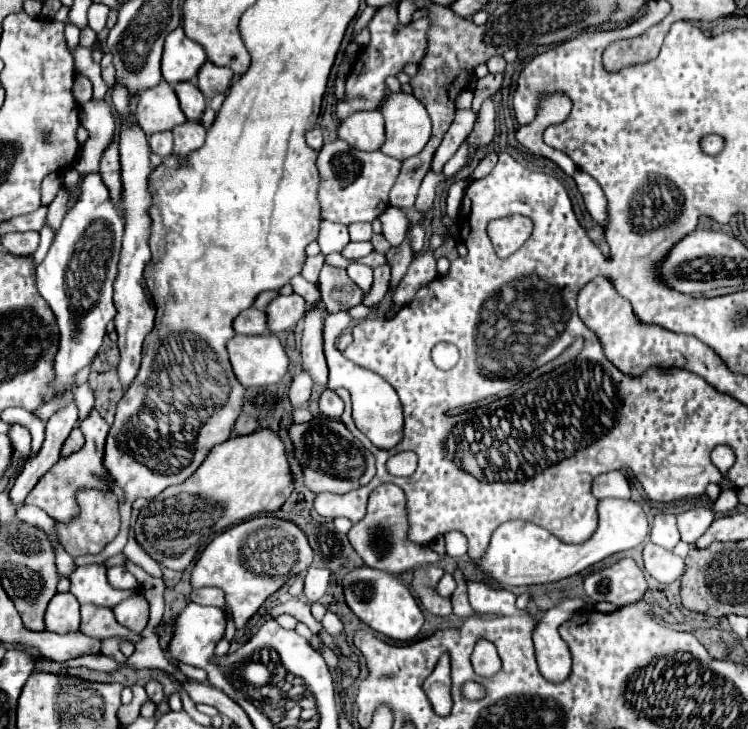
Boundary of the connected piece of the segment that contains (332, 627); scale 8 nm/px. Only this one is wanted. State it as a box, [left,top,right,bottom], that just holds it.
[323,611,343,635]

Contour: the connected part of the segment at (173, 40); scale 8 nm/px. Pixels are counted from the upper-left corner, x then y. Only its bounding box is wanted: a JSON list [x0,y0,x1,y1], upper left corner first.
[161,27,207,85]

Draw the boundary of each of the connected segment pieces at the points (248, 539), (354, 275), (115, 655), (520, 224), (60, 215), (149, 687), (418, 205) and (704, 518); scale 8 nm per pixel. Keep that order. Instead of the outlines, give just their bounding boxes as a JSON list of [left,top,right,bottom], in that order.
[[191,517,313,627],[347,263,373,297],[103,637,127,663],[487,215,531,259],[45,187,67,231],[145,681,163,705],[415,171,447,215],[677,507,715,545]]

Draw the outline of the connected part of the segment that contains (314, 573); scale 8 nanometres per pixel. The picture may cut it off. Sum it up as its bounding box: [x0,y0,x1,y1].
[303,567,329,603]

